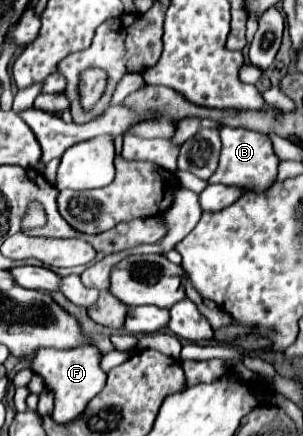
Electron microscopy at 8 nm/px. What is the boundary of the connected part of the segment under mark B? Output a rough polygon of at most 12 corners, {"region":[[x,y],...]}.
{"region":[[223,126],[209,184],[261,192],[279,158],[265,134]]}

